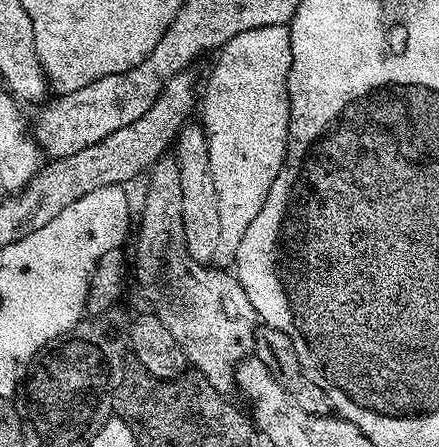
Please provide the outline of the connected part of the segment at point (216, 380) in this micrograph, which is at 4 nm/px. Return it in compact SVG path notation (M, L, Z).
M166 154L153 165L149 176L149 189L145 192L145 205L141 208L141 229L135 237L141 242L140 278L148 296L172 329L173 335L180 337L184 345L185 359L192 367L205 376L211 386L222 394L229 394L235 388L235 373L240 361L254 351L259 335L259 317L251 298L243 290L232 271L201 264L189 256L187 242L183 234L183 186L179 178L179 166L172 155Z

